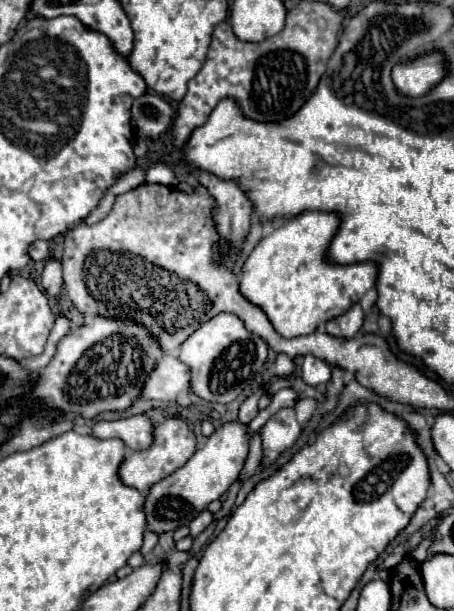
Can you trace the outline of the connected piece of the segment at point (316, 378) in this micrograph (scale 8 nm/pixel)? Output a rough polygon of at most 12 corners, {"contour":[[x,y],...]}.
{"contour":[[306,355],[302,381],[324,385],[330,381],[332,365],[320,357]]}

